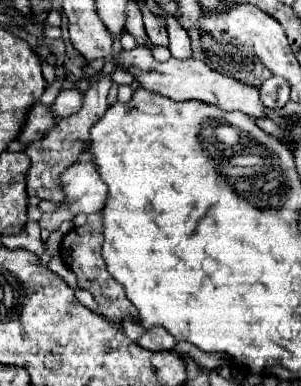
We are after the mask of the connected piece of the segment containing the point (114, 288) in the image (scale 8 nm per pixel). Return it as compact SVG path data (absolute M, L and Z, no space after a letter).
M89 214L87 222L79 228L73 228L65 234L61 244L61 260L75 272L77 276L77 288L91 292L91 296L97 302L97 314L103 318L109 318L109 322L123 322L125 318L139 322L139 312L135 306L127 300L123 286L115 282L115 278L107 272L107 264L101 256L103 246L103 216L101 214Z

